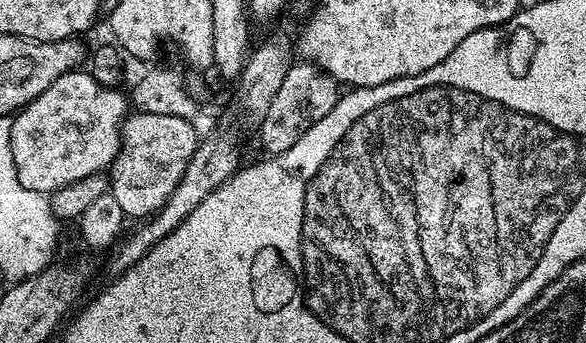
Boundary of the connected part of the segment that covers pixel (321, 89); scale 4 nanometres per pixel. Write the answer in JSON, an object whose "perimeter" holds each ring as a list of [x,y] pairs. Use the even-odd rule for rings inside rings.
{"perimeter":[[[295,61],[292,70],[293,72],[287,74],[284,84],[280,84],[268,112],[264,112],[264,120],[256,128],[256,134],[266,149],[265,153],[270,156],[288,152],[288,148],[292,148],[292,144],[296,144],[296,140],[300,140],[300,136],[304,136],[304,132],[308,132],[308,128],[316,124],[316,120],[324,120],[324,116],[328,116],[340,94],[339,87],[329,77],[309,78],[306,75],[315,73],[313,62]]]}

